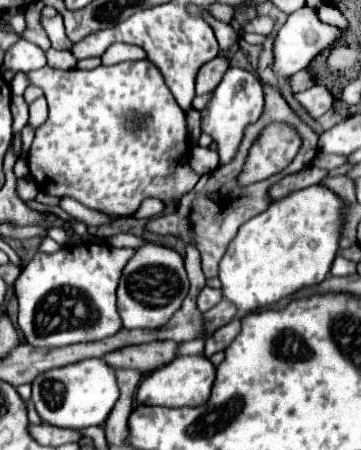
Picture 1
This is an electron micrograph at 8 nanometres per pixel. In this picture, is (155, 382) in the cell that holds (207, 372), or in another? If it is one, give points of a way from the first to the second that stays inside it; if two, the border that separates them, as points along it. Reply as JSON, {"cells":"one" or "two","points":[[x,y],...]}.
{"cells":"one","points":[[190,384]]}

